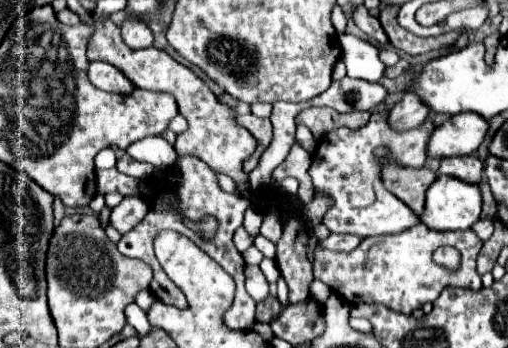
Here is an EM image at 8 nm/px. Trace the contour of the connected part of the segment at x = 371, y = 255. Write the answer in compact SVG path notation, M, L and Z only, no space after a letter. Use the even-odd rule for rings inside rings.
M417 223L399 235L363 239L351 253L327 253L325 249L315 251L315 279L327 283L351 305L381 303L391 311L411 315L421 305L433 303L447 285L479 291L481 277L475 271L475 259L481 245L483 243L475 237L475 233L471 233L471 229L431 231L423 223ZM440 246L453 246L461 251L459 271L449 271L431 261L433 251Z

